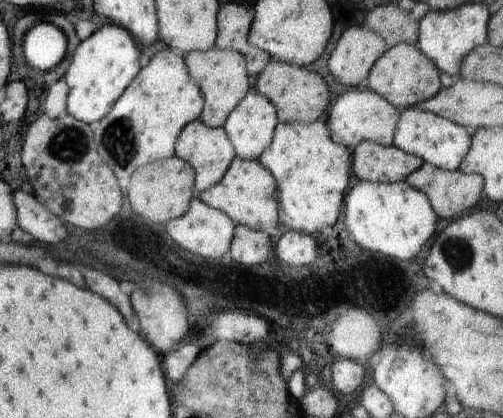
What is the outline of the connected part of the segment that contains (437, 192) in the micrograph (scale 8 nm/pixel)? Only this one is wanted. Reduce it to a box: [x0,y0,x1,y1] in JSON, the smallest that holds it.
[406,163,484,219]

